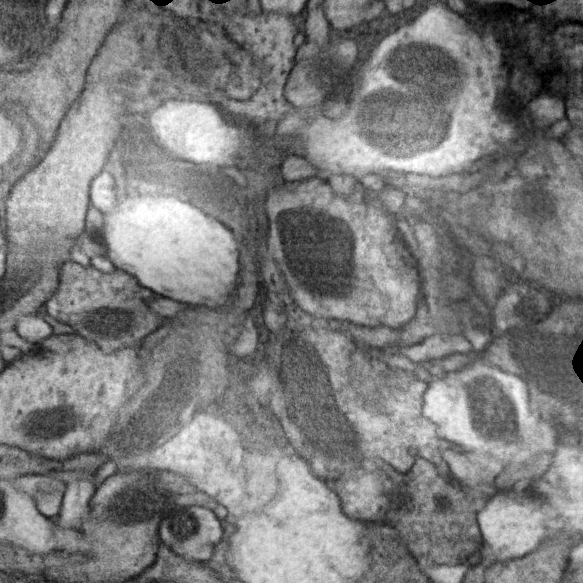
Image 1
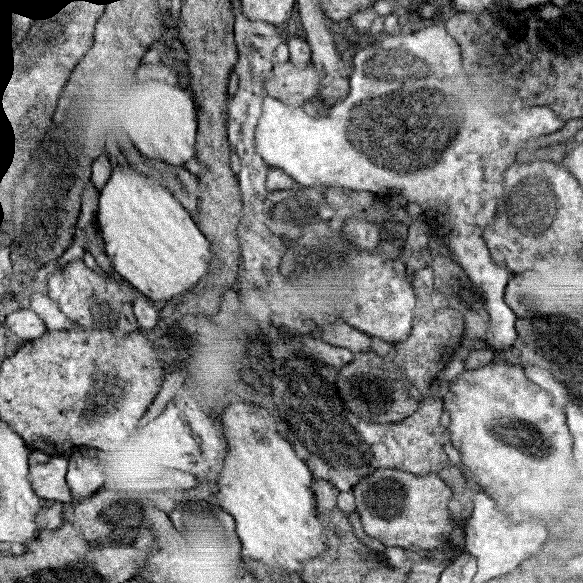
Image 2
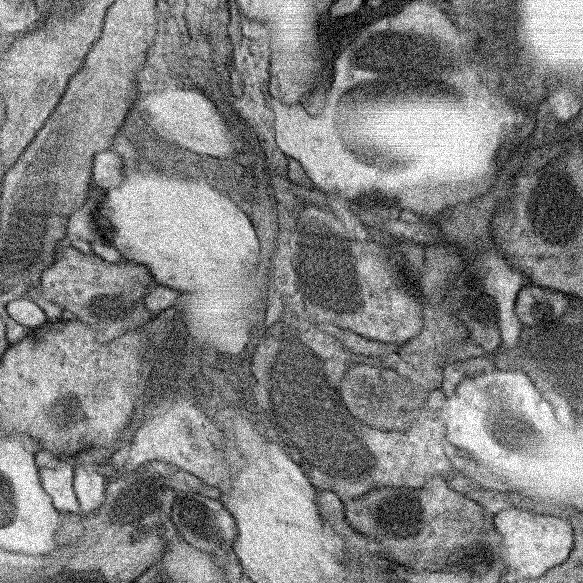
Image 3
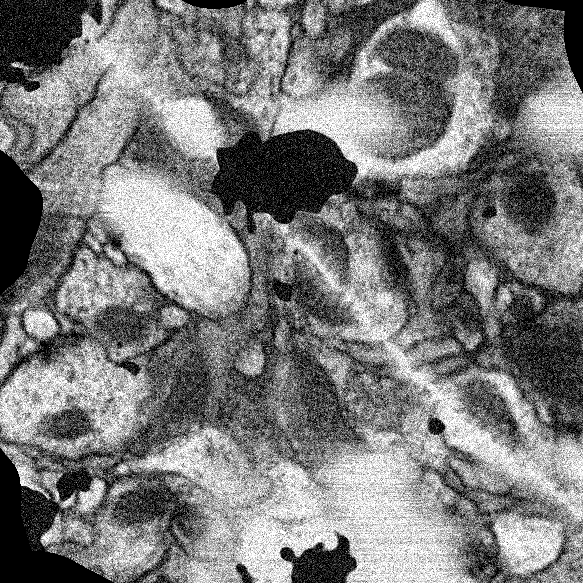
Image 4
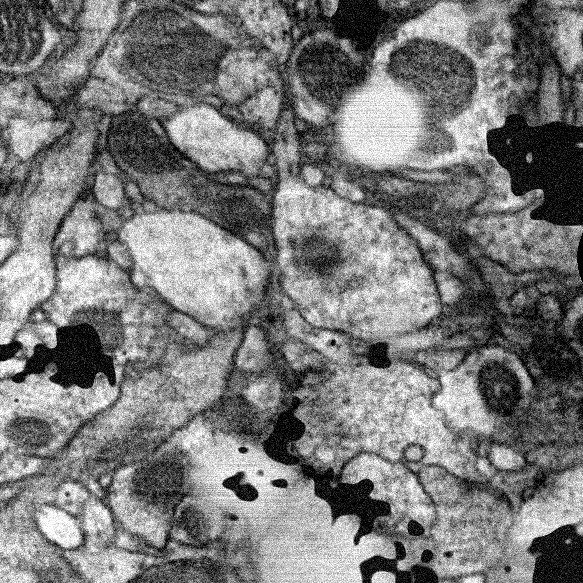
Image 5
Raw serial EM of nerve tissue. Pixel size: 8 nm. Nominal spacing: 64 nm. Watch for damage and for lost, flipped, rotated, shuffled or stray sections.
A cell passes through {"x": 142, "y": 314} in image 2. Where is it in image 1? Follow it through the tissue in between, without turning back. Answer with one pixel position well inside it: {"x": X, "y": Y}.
{"x": 166, "y": 309}

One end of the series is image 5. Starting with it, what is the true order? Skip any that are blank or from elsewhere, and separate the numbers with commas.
5, 1, 4, 3, 2

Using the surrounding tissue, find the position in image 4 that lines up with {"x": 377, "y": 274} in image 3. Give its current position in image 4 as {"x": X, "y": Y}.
{"x": 367, "y": 269}

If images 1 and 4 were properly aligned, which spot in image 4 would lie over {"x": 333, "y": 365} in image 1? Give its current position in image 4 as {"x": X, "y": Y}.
{"x": 340, "y": 385}

